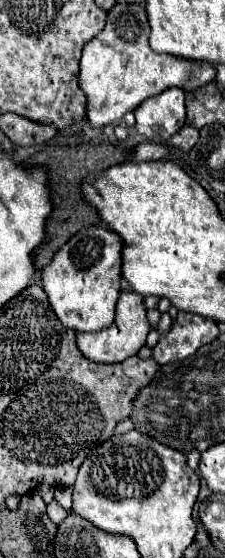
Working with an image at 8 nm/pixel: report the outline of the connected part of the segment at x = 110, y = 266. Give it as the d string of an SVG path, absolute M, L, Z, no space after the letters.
M102 224L80 230L52 258L42 272L42 288L58 320L74 332L98 332L114 322L116 300L120 294L122 242Z

